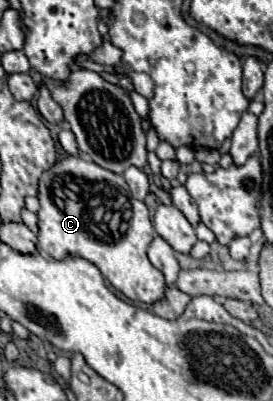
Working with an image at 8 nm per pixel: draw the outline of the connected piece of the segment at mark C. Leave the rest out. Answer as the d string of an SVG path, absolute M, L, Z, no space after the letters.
M67 156L59 160L51 170L47 170L39 182L39 252L51 254L55 260L63 260L63 256L79 256L95 264L101 274L111 282L115 290L125 294L133 302L155 304L163 300L167 282L163 280L163 272L159 272L147 258L147 246L155 238L155 228L149 218L149 210L141 200L135 200L127 188L123 176L97 166L91 160L81 156Z

